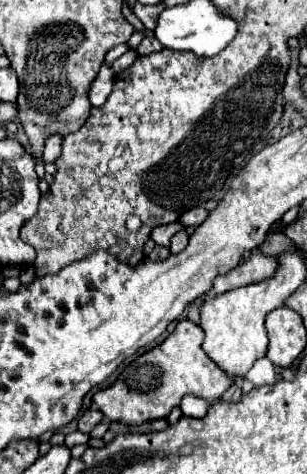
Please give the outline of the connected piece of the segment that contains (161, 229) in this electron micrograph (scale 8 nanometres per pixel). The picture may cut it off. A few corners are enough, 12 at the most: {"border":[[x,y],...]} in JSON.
{"border":[[179,221],[159,225],[153,229],[151,239],[157,245],[169,247],[179,229],[185,229]]}

